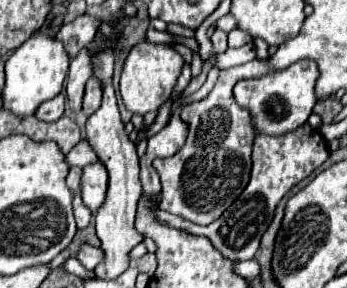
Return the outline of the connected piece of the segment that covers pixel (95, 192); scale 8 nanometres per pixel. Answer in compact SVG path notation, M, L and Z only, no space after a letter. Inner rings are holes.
M101 162L89 164L83 168L83 204L97 212L103 206L103 200L107 196L107 170Z

